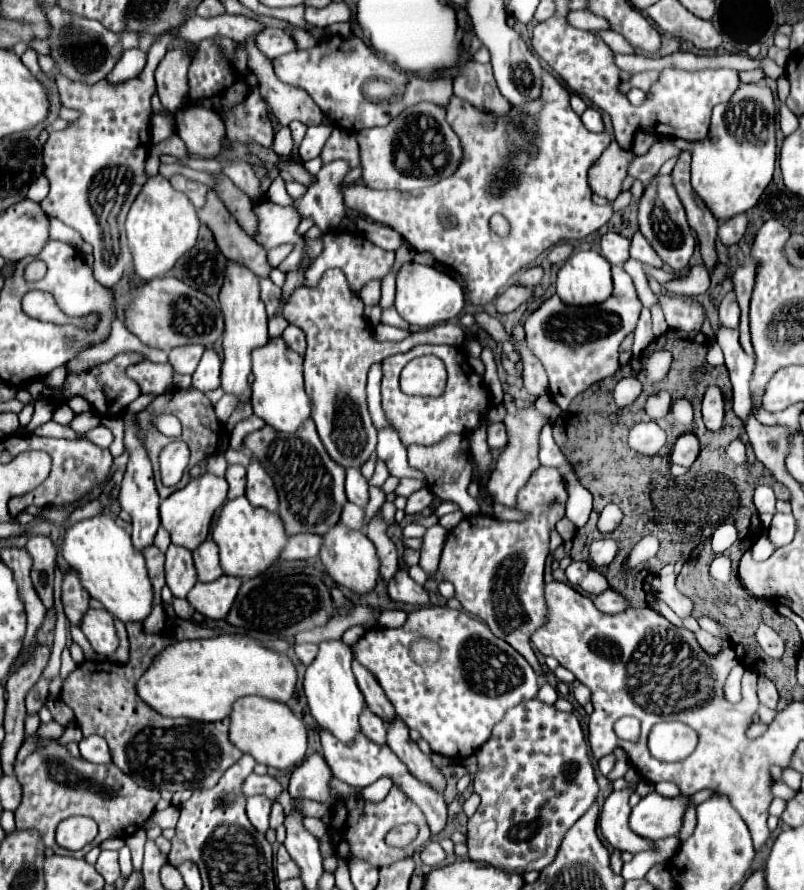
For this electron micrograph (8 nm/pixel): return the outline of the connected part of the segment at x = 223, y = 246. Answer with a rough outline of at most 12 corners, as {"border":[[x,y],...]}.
{"border":[[213,191],[197,215],[217,249],[259,277],[273,267],[267,251],[237,225]]}

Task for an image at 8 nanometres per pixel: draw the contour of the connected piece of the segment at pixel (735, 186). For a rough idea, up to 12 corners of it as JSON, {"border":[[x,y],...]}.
{"border":[[741,85],[687,143],[693,191],[719,223],[775,169],[775,99]]}

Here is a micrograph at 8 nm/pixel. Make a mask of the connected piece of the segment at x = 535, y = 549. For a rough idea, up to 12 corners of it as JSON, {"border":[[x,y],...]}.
{"border":[[539,467],[523,521],[465,517],[435,583],[545,679],[531,635],[545,617],[549,537],[567,489]]}

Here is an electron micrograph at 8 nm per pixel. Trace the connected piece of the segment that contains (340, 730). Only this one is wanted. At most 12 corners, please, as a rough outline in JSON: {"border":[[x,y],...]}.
{"border":[[319,643],[303,683],[315,721],[345,743],[365,709],[351,649]]}

